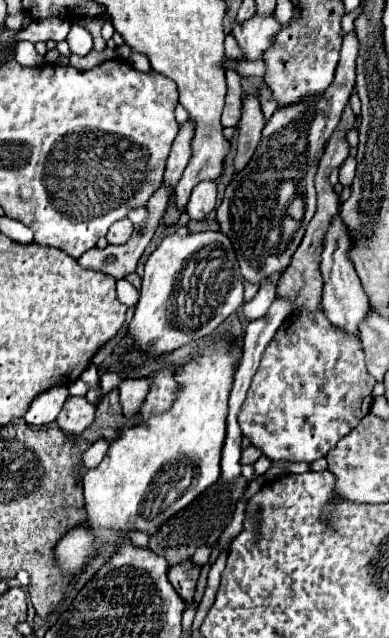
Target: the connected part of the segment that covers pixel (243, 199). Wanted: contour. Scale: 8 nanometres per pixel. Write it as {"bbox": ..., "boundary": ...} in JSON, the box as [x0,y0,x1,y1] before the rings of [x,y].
{"bbox":[217,31,359,283],"boundary":[[[351,31],[345,35],[335,79],[331,89],[327,89],[327,95],[323,95],[319,103],[303,103],[303,107],[275,111],[263,129],[253,159],[225,189],[225,197],[217,207],[217,221],[237,251],[241,275],[251,283],[259,283],[263,277],[271,277],[275,271],[287,267],[315,215],[313,177],[327,139],[335,131],[353,91],[357,53],[359,39],[355,31]]]}

